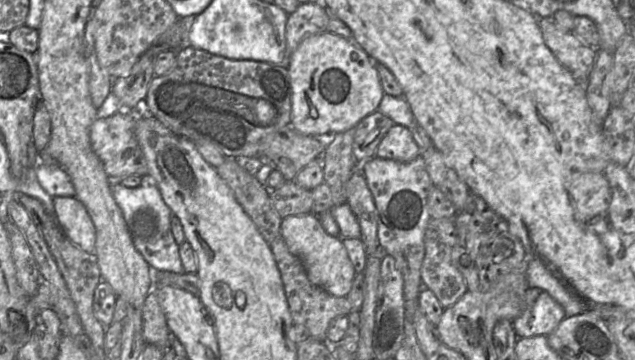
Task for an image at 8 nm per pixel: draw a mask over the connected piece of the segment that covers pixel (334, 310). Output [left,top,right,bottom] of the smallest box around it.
[270,235,352,341]

